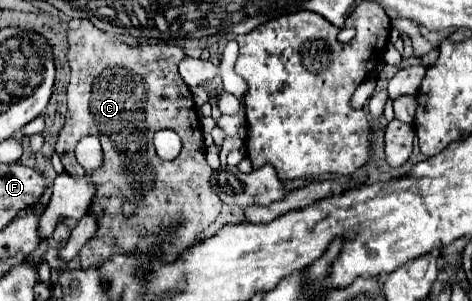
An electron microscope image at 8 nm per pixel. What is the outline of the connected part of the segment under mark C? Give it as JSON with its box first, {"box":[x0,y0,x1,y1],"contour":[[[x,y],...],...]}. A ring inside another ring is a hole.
{"box":[56,21,222,269],"contour":[[[80,21],[76,27],[70,27],[70,29],[68,29],[68,43],[70,43],[68,63],[70,63],[70,69],[72,69],[72,77],[70,77],[70,83],[68,83],[68,113],[66,113],[66,123],[64,123],[64,127],[62,127],[62,131],[60,131],[60,137],[58,137],[58,141],[56,141],[56,151],[58,151],[58,155],[62,157],[62,165],[64,165],[66,173],[72,175],[72,177],[76,177],[76,179],[80,179],[80,177],[84,177],[84,169],[82,169],[82,165],[78,165],[78,161],[76,161],[76,157],[74,157],[74,147],[78,145],[78,141],[80,141],[82,137],[86,137],[86,135],[96,135],[96,137],[102,141],[102,149],[104,149],[104,165],[92,173],[92,183],[94,183],[94,187],[96,187],[96,193],[94,193],[92,203],[90,203],[90,209],[88,209],[88,213],[92,213],[92,215],[96,217],[98,231],[96,231],[96,235],[80,249],[82,267],[84,267],[84,269],[98,267],[98,265],[102,265],[104,261],[108,261],[108,259],[110,259],[112,255],[116,255],[116,253],[132,253],[132,251],[140,251],[140,253],[142,253],[142,251],[162,249],[162,251],[166,253],[166,257],[172,257],[174,253],[172,253],[170,249],[172,249],[174,243],[172,243],[172,239],[170,239],[170,241],[166,239],[166,237],[168,237],[168,229],[170,229],[170,235],[182,235],[182,233],[184,233],[184,237],[186,237],[186,233],[194,233],[194,237],[190,237],[190,241],[196,241],[198,233],[204,231],[204,229],[220,215],[220,209],[222,209],[220,197],[218,197],[218,195],[212,191],[212,187],[210,187],[212,169],[210,169],[210,165],[208,165],[206,159],[204,159],[204,137],[202,137],[202,127],[200,127],[200,121],[198,121],[198,115],[196,115],[196,107],[194,107],[194,101],[192,101],[192,91],[186,87],[186,83],[182,81],[182,77],[180,77],[180,73],[178,73],[178,63],[180,63],[186,55],[184,55],[184,51],[182,51],[180,47],[174,47],[174,45],[138,45],[138,47],[124,45],[124,43],[120,43],[114,35],[106,35],[106,33],[102,33],[100,29],[96,29],[90,21]],[[160,129],[172,129],[172,131],[176,131],[176,133],[182,137],[182,151],[180,151],[180,155],[178,155],[174,161],[162,161],[162,159],[156,155],[156,149],[154,149],[154,145],[152,145],[152,137],[154,137],[154,133],[160,131]],[[126,199],[130,199],[130,201],[136,203],[136,211],[134,211],[134,215],[130,215],[130,217],[122,215],[122,203],[124,203]]]}

